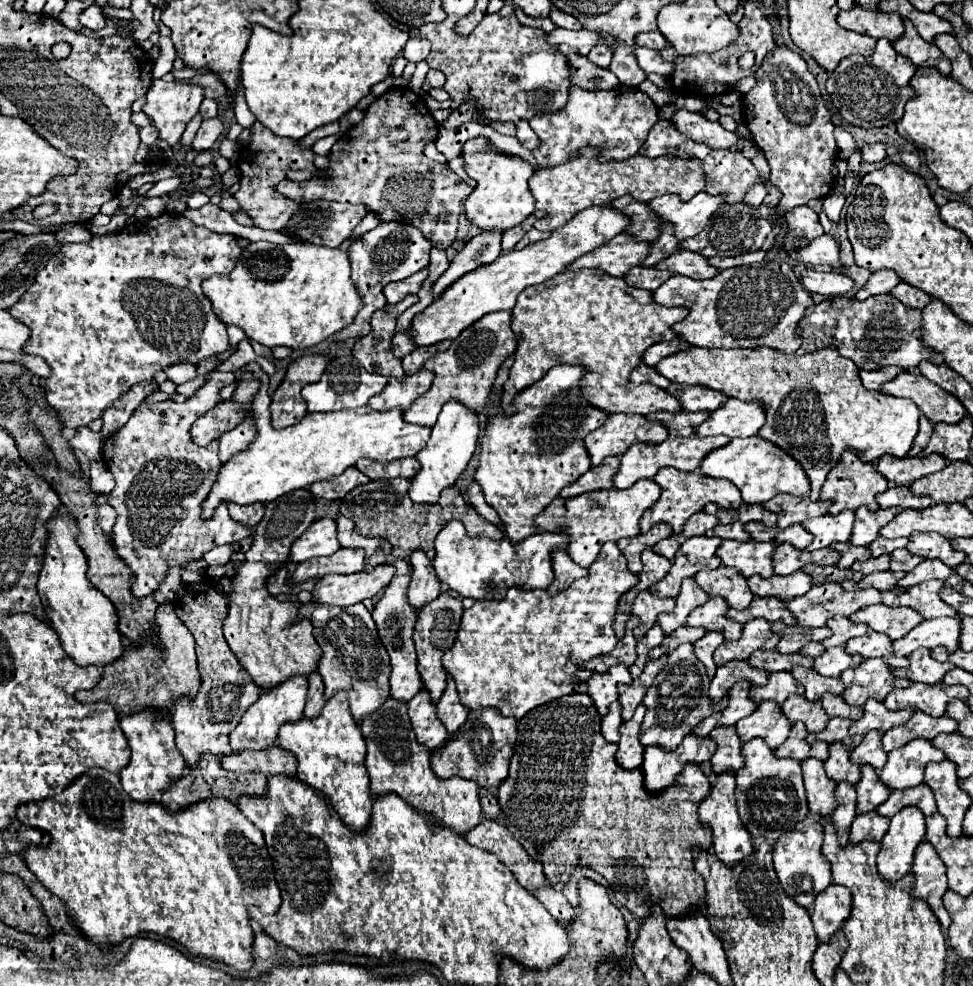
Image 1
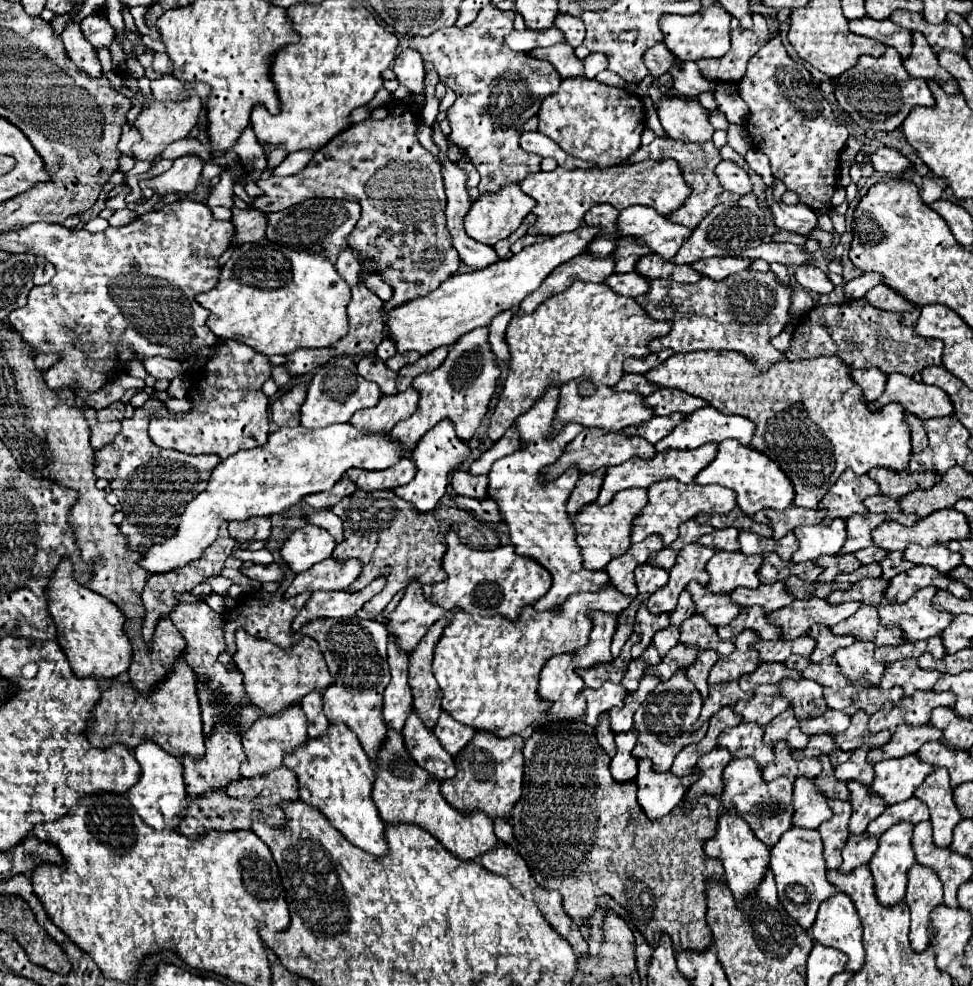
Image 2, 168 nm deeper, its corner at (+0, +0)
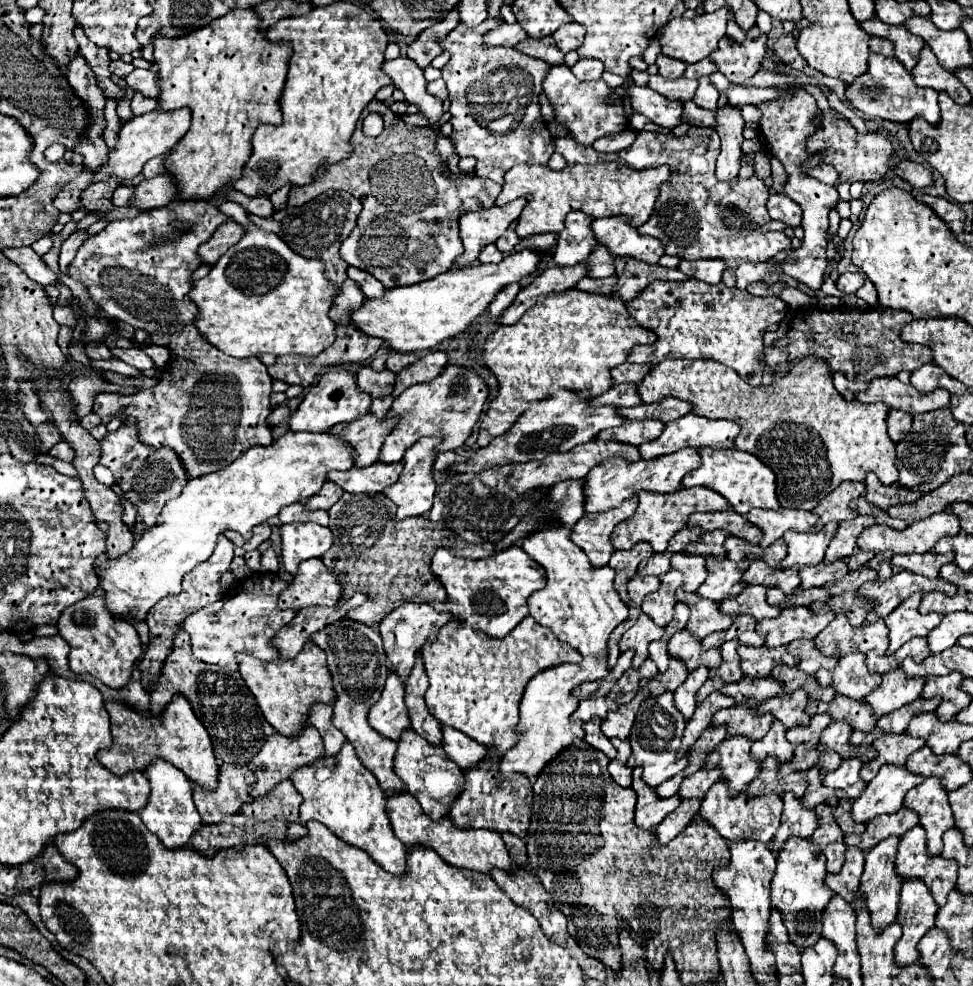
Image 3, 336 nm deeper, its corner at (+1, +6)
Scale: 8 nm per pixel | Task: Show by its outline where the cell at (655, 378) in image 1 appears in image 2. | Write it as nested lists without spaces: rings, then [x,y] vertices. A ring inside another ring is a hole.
[[[635,373],[623,375],[623,379],[613,387],[613,391],[635,391],[635,393],[639,393],[643,397],[649,397],[655,389],[657,387],[651,385],[643,375],[635,375]]]

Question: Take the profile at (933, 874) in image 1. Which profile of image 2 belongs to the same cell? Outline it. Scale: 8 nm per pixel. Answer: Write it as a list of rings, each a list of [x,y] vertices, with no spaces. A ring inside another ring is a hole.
[[[915,863],[909,871],[905,903],[911,911],[911,933],[909,941],[913,951],[921,953],[929,947],[929,915],[943,903],[943,887],[937,875],[929,867]]]

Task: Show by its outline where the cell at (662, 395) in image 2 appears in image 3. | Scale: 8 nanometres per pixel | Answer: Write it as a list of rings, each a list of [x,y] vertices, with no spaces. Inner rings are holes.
[[[664,397],[660,401],[654,403],[640,403],[636,407],[628,407],[628,409],[620,409],[620,413],[624,413],[624,417],[628,419],[660,419],[664,423],[674,421],[676,417],[690,413],[692,405],[688,401],[680,401],[676,397]]]

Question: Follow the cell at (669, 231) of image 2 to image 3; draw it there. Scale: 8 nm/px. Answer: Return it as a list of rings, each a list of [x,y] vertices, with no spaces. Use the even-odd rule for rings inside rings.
[[[602,217],[592,223],[592,229],[598,243],[606,245],[616,257],[630,255],[646,263],[658,263],[658,259],[664,255],[662,241],[658,241],[656,237],[640,235],[638,229],[632,225],[632,217]]]

